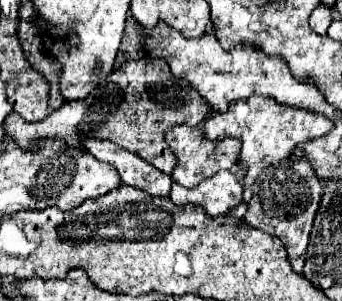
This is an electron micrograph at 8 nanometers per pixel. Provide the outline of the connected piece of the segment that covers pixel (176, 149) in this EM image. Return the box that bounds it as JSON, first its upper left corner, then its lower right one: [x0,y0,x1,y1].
[165,127,239,187]

